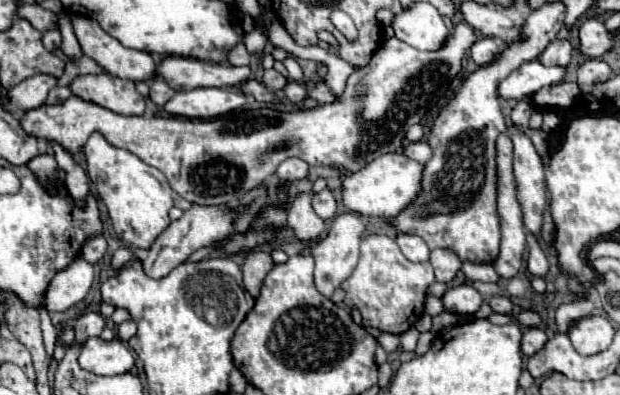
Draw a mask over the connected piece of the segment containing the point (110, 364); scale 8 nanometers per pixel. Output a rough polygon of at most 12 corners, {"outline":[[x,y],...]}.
{"outline":[[87,338],[79,366],[101,376],[125,374],[133,354],[119,338]]}

